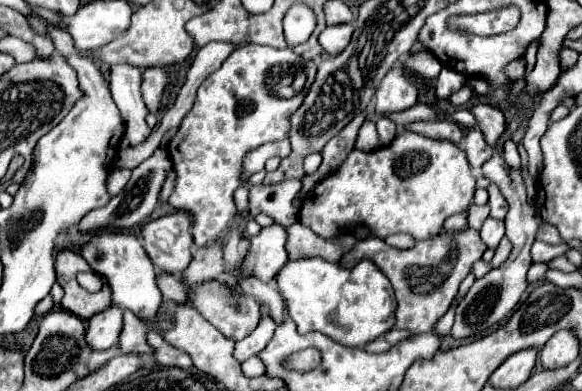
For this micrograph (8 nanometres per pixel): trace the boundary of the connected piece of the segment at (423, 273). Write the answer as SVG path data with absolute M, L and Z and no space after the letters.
M471 229L459 231L459 233L441 233L435 239L417 241L415 247L409 251L389 247L385 241L369 237L369 239L357 241L353 249L339 259L339 265L355 267L363 259L373 261L393 285L393 291L397 297L395 327L409 329L413 333L427 333L427 331L433 331L435 323L451 307L451 303L457 297L459 283L467 277L473 263L479 261L483 253L485 253L485 247L483 247L483 241L479 239L479 233Z

